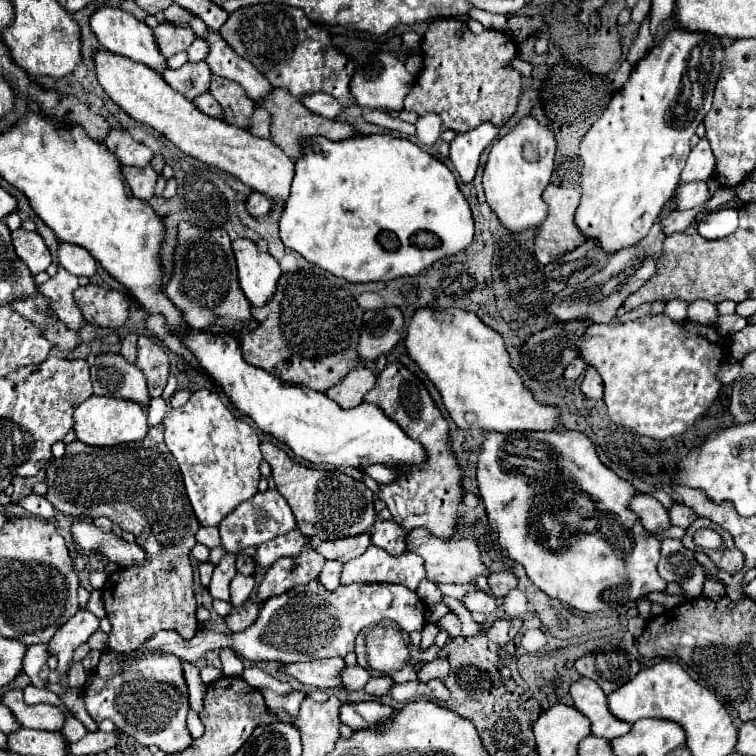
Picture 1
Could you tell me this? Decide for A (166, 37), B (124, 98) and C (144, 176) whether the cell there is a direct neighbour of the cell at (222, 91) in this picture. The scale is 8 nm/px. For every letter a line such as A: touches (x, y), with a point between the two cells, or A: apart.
A: apart
B: touches (234, 125)
C: apart

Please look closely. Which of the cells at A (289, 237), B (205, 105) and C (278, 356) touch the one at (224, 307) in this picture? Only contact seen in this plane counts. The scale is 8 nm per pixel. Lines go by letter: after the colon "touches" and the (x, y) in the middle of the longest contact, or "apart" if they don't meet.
A: apart
B: apart
C: touches (256, 323)

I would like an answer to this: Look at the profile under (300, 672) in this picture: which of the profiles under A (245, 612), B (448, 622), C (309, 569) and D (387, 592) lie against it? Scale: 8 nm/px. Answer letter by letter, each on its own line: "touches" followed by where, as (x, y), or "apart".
A: apart
B: apart
C: apart
D: touches (314, 659)

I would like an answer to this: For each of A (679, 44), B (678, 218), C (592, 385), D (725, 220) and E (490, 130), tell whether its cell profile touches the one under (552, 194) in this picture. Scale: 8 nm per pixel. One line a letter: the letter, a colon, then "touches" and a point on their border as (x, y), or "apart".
A: touches (575, 212)
B: apart
C: apart
D: apart
E: apart

